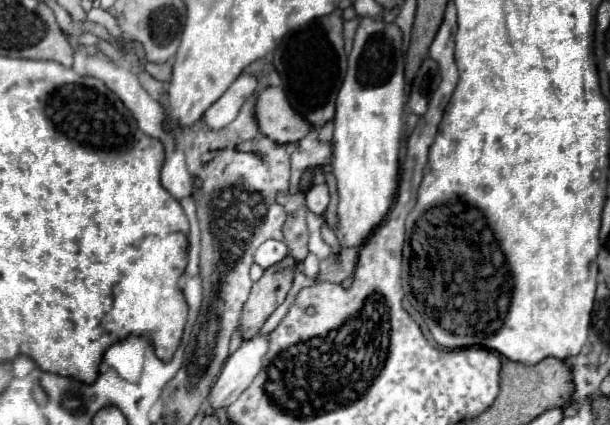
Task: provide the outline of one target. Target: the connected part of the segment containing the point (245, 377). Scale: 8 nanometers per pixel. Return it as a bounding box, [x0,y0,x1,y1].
[210,333,270,409]

